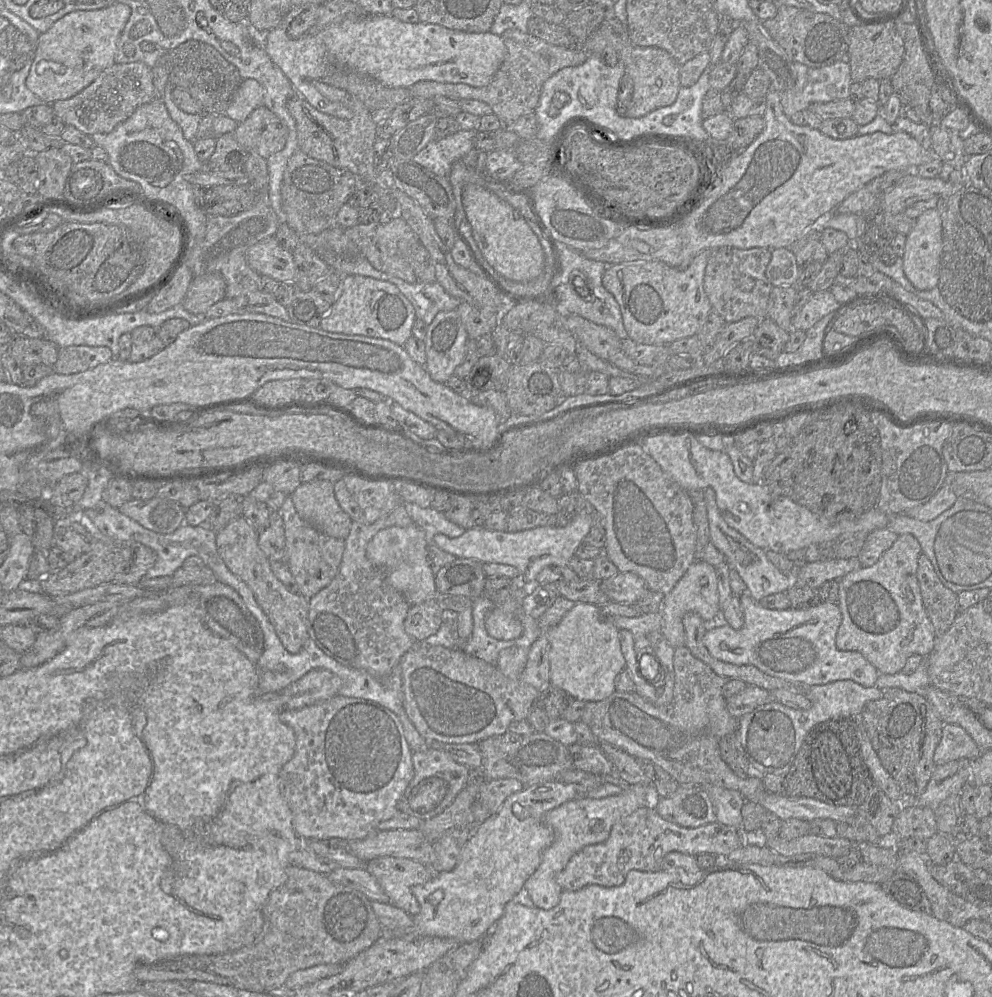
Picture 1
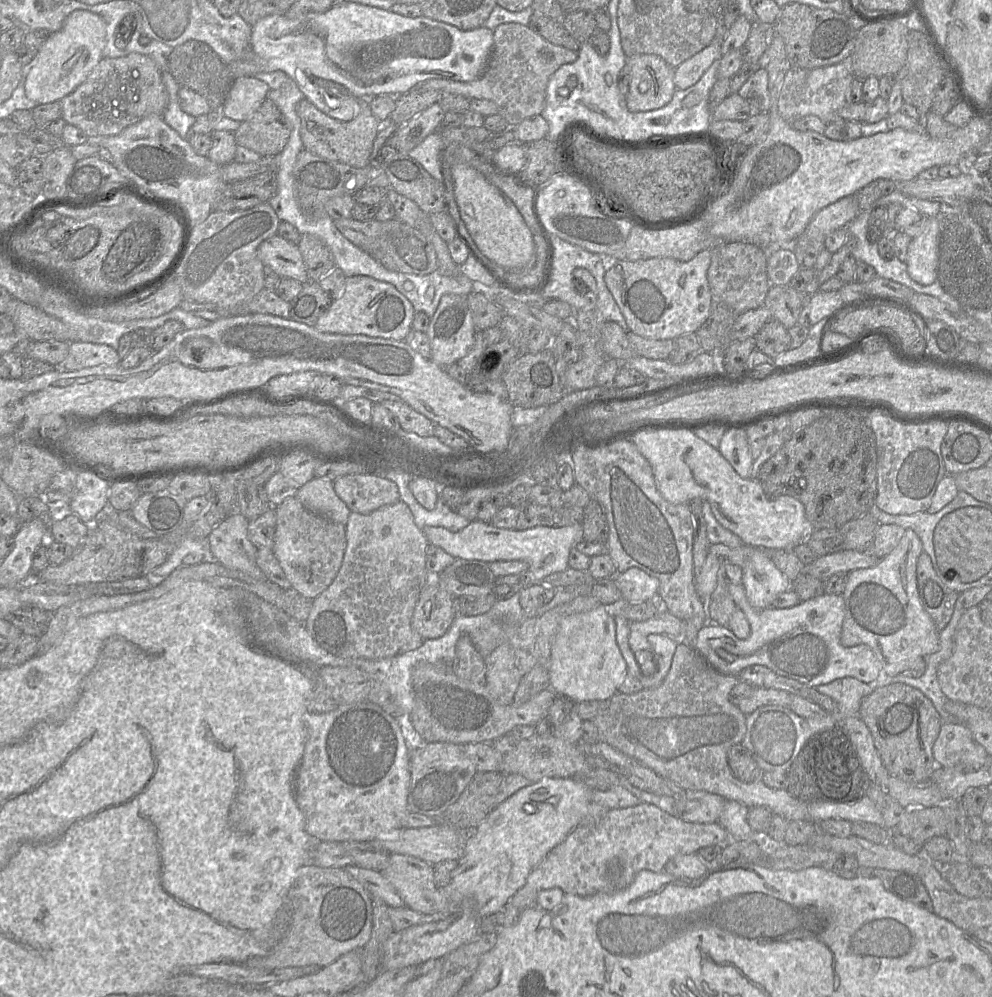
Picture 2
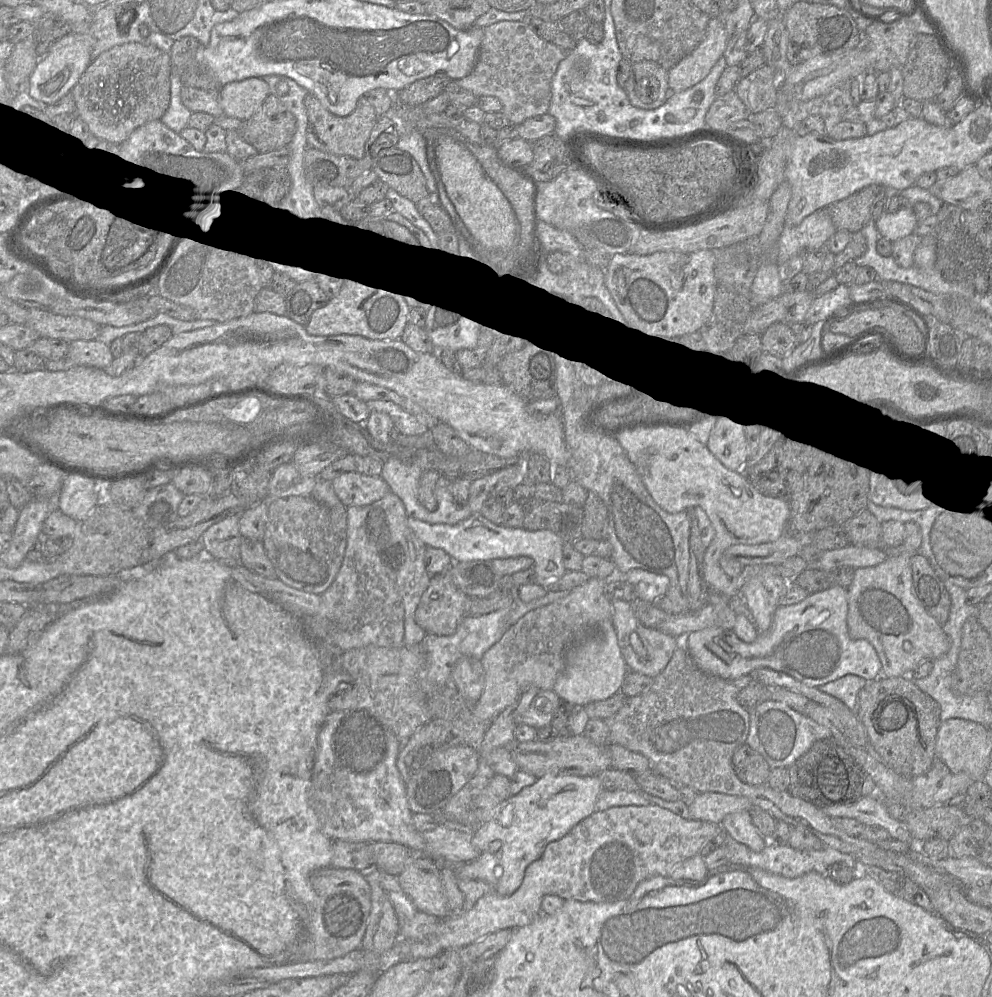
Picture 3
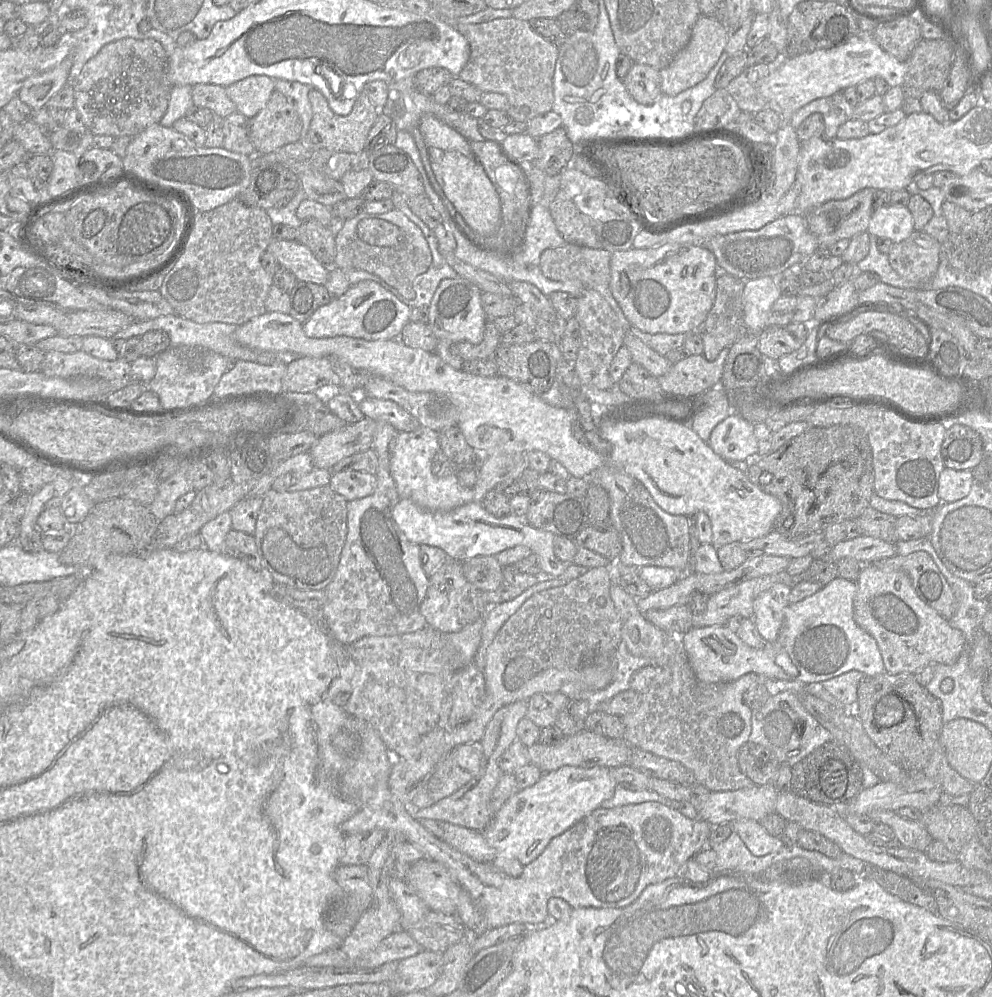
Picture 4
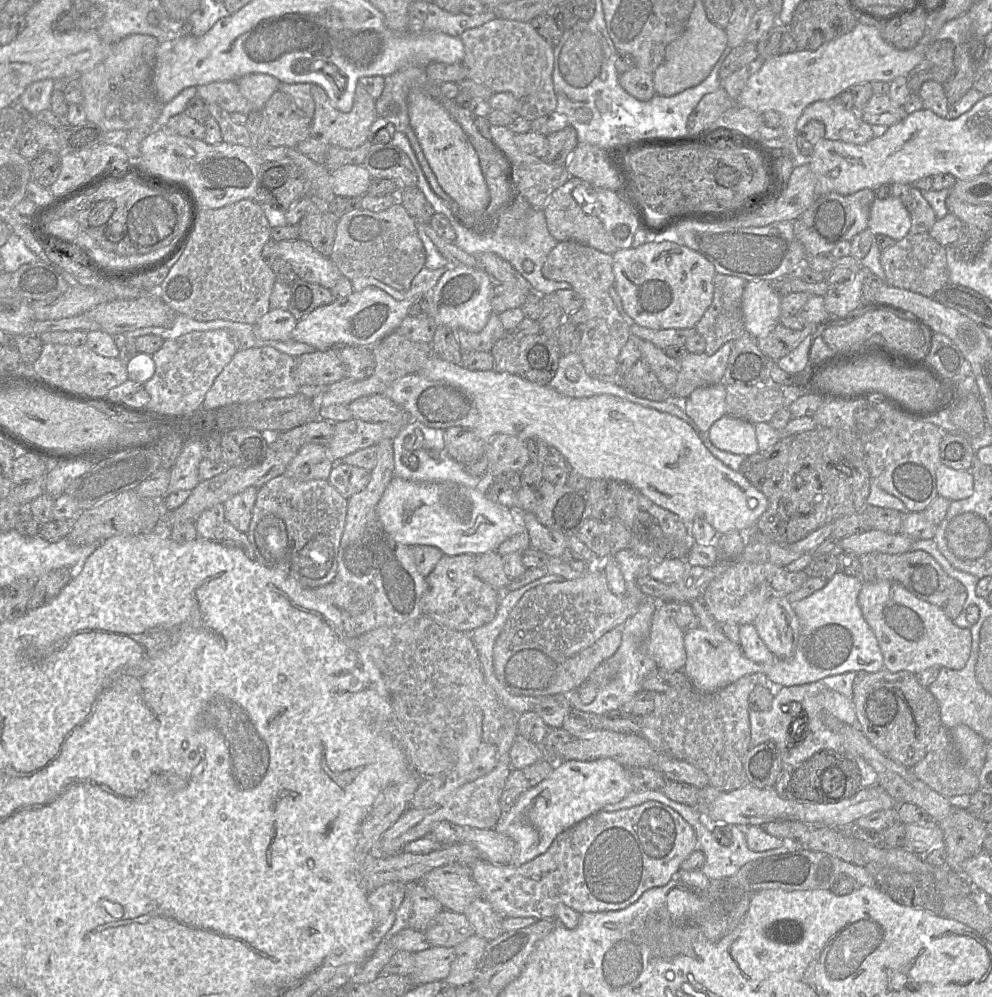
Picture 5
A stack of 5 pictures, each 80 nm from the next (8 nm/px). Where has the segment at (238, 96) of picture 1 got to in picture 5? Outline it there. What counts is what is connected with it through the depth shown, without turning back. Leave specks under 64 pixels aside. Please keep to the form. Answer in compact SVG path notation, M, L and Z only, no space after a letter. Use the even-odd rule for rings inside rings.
M264 73L248 74L236 82L253 111L260 111L280 85L275 77Z

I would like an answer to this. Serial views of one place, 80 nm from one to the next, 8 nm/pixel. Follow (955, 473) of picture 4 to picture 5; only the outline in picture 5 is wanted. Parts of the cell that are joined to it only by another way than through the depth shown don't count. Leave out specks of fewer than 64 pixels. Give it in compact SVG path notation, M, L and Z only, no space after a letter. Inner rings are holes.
M941 463L936 469L936 488L939 496L962 500L974 493L974 477L970 470L955 470Z

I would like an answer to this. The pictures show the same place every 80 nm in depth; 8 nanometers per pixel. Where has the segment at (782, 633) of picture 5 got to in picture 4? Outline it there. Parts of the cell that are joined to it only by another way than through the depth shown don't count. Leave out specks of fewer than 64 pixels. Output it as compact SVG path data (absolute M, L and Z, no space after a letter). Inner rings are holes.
M779 582L760 593L753 602L753 621L767 643L774 642L780 632L784 620L784 611L789 604L791 590L789 584Z

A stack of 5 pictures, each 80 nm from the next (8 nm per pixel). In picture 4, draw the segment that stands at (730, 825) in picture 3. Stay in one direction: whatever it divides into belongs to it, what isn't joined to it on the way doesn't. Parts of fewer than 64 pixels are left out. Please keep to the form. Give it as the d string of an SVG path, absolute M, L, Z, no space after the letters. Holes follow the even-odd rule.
M737 820L731 823L731 827L732 831L740 836L753 855L766 855L784 845L780 838L771 836L758 821Z

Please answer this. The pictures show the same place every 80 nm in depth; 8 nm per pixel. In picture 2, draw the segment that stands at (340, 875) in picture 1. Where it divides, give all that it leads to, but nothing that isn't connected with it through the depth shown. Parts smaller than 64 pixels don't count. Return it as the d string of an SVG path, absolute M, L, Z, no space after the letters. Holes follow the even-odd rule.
M347 865L344 869L368 891L371 897L384 901L389 907L404 907L404 902L394 886L379 870Z

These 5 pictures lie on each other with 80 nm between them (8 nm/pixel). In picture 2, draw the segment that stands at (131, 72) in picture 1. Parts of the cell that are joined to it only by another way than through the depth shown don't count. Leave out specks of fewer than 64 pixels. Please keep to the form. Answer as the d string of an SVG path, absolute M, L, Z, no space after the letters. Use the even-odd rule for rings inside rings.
M131 52L118 58L103 57L86 80L59 102L65 122L76 126L88 137L114 136L151 114L162 116L167 108L169 97L156 62L144 54Z

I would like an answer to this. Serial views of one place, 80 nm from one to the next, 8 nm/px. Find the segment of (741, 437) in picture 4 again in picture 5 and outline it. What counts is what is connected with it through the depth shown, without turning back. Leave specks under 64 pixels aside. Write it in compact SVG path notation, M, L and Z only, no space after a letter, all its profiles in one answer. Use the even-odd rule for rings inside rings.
M724 415L708 431L712 444L733 454L751 456L759 451L755 424Z

